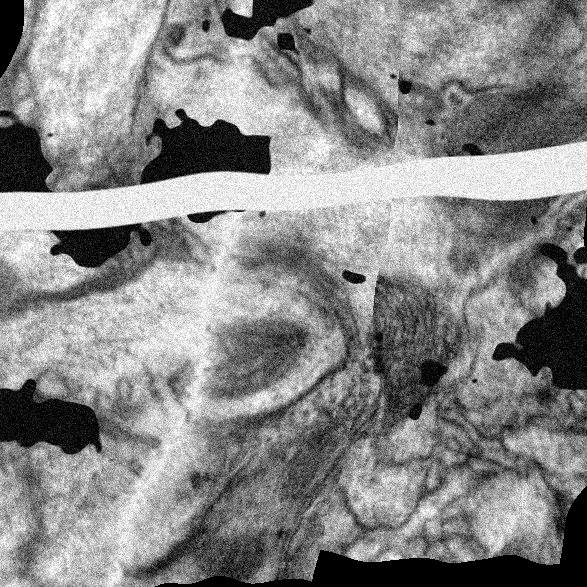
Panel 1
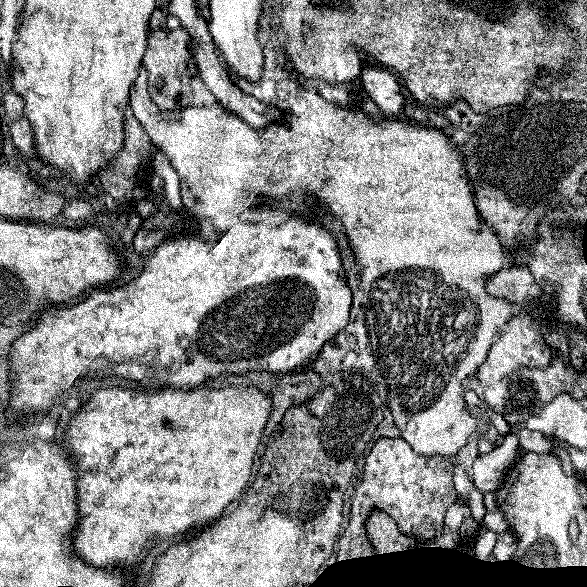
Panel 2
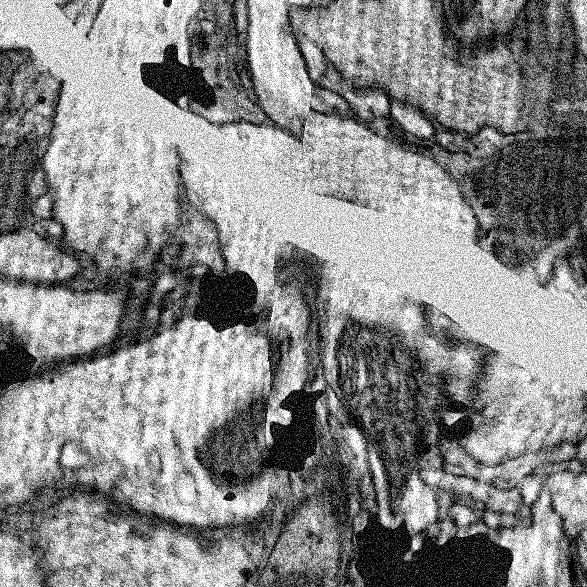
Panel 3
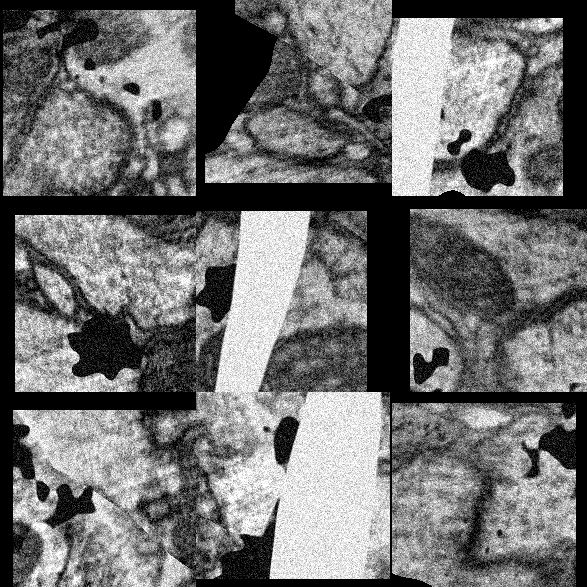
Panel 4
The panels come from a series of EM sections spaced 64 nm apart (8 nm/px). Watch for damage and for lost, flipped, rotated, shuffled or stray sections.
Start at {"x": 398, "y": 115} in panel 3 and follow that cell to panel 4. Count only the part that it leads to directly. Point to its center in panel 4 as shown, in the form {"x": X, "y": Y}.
{"x": 54, "y": 285}

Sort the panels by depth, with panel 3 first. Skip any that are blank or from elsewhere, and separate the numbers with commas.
3, 1, 2, 4

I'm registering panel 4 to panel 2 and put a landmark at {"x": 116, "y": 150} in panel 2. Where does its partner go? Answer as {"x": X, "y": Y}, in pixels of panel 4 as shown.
{"x": 370, "y": 87}

